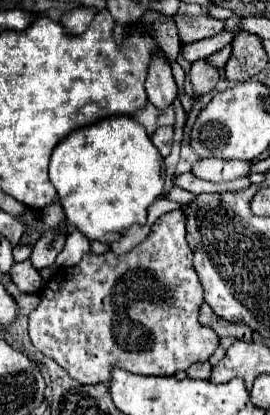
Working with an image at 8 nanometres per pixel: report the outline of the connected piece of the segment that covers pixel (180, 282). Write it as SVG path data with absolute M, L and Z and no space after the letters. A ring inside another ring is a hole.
M172 210L160 216L150 234L128 254L116 256L112 250L104 254L90 252L80 264L60 268L42 290L42 302L30 314L30 340L36 350L54 358L82 384L108 382L112 366L146 376L174 376L178 370L188 370L194 362L208 360L220 342L212 328L200 326L198 322L202 302L204 292L192 270L192 250L186 242L184 214Z

